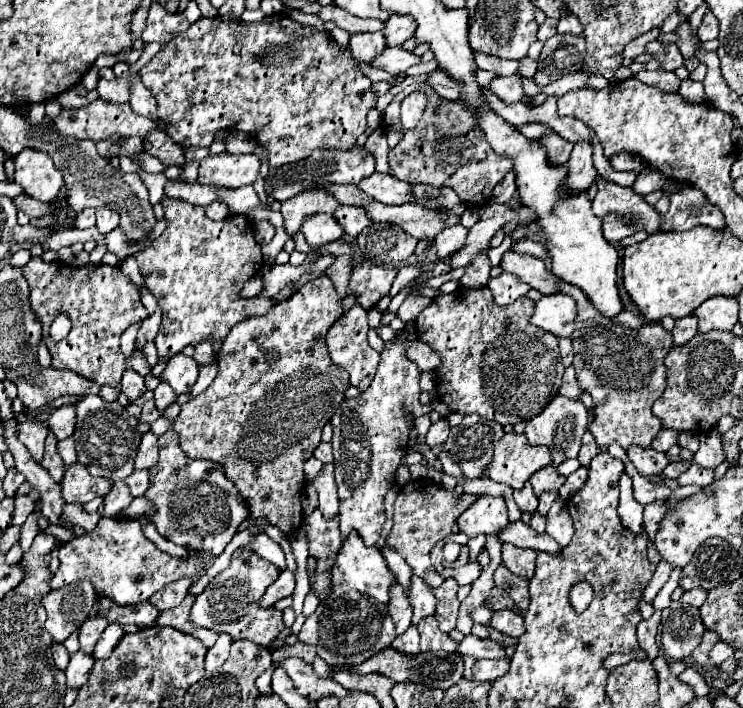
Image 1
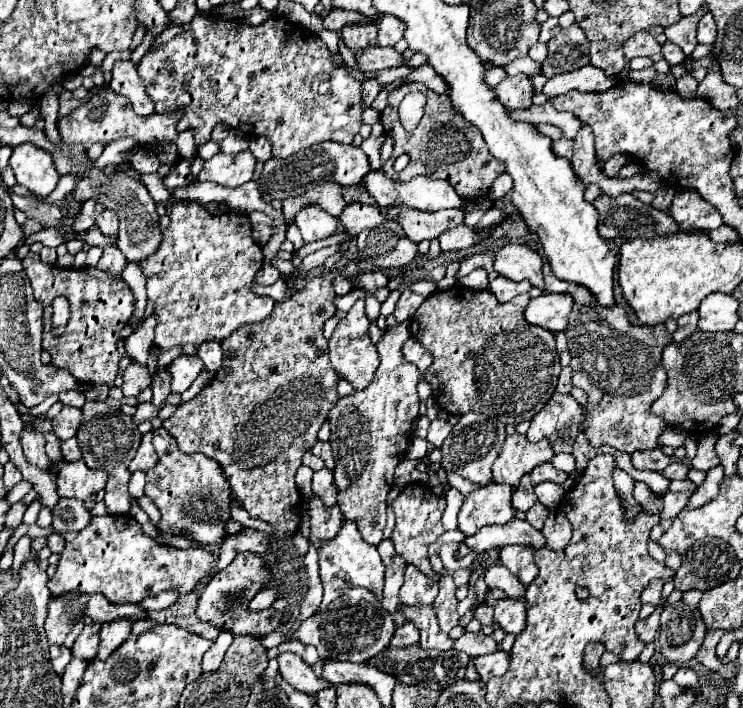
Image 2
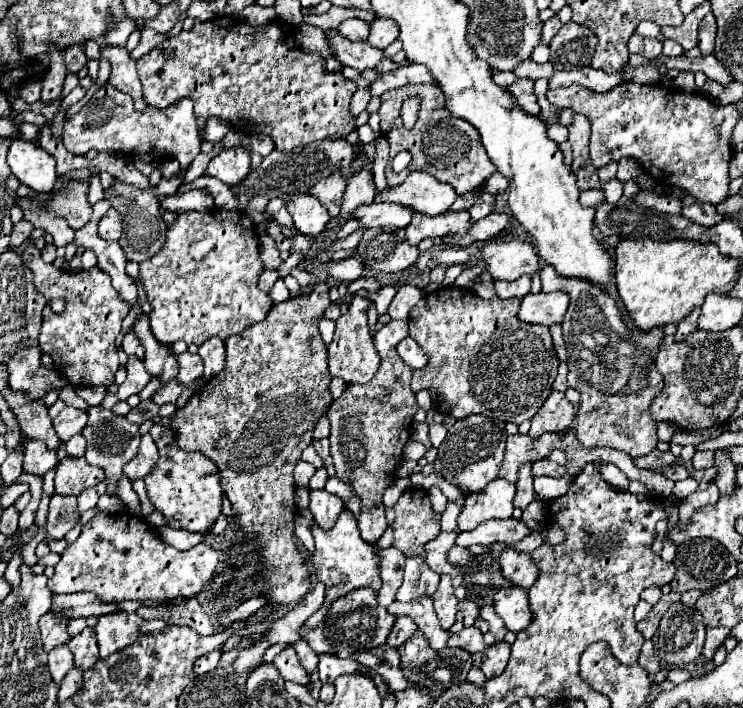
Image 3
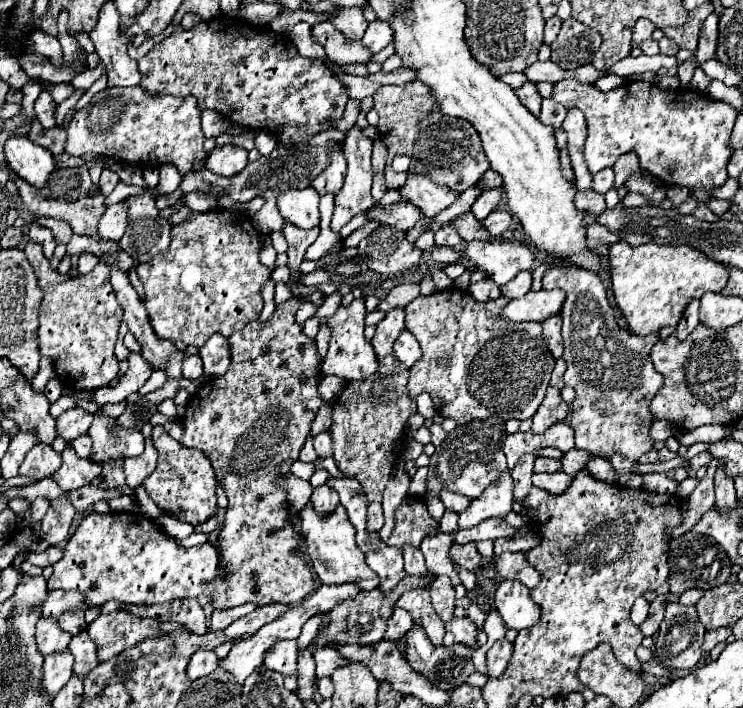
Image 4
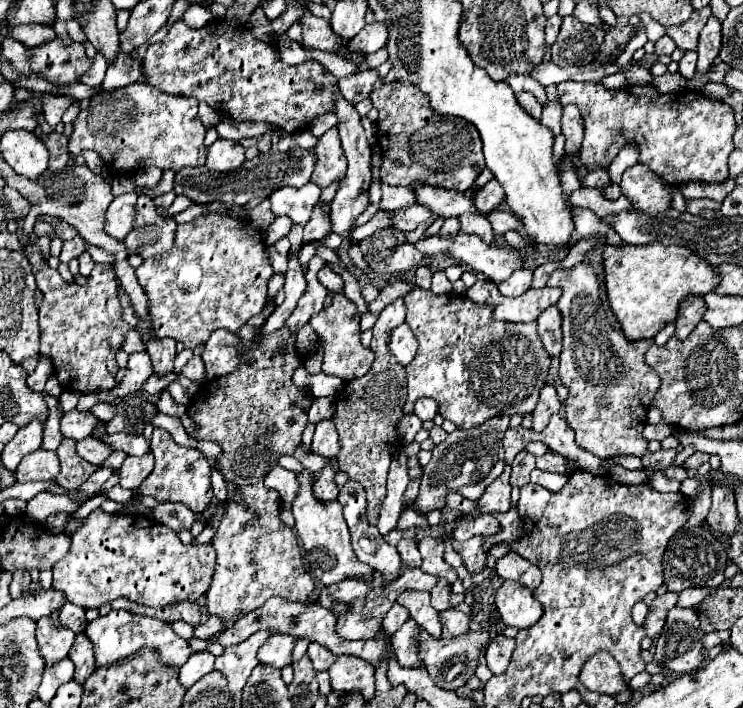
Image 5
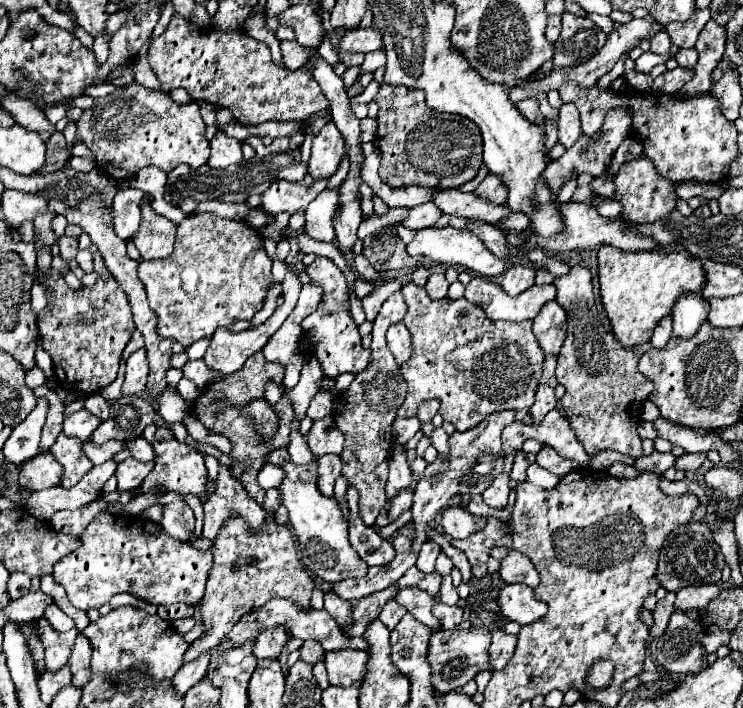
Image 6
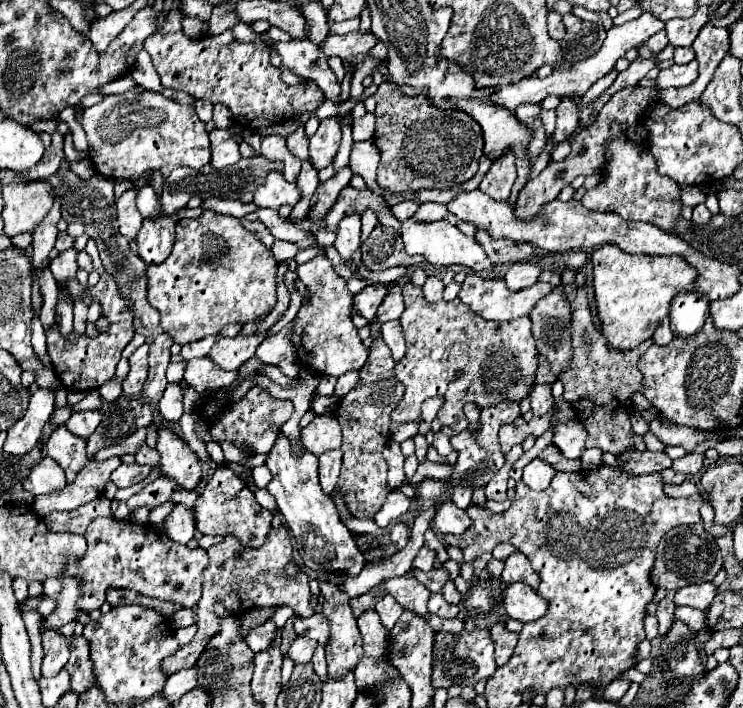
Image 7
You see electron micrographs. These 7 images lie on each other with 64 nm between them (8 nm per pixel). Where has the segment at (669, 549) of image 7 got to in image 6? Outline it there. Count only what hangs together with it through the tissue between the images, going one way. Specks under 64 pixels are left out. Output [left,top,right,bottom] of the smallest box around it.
[656,522,724,592]

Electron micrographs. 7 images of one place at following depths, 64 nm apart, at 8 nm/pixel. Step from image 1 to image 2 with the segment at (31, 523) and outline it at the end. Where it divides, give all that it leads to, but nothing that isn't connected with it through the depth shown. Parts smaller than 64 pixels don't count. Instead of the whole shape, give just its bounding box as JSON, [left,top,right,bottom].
[12,536,32,578]

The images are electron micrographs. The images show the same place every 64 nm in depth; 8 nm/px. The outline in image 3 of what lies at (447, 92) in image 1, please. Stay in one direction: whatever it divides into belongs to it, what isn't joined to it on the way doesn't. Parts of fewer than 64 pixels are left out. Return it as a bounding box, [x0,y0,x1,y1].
[368,64,434,96]

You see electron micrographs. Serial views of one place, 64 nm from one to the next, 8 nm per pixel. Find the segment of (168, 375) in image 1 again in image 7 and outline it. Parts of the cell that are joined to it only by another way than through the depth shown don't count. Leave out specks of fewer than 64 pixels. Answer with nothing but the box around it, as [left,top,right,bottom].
[184,356,240,396]

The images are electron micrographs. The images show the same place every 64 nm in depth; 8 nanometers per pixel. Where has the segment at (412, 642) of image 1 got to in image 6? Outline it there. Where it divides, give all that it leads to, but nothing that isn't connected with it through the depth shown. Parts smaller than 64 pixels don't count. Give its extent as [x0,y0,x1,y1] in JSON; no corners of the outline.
[380,600,406,630]

